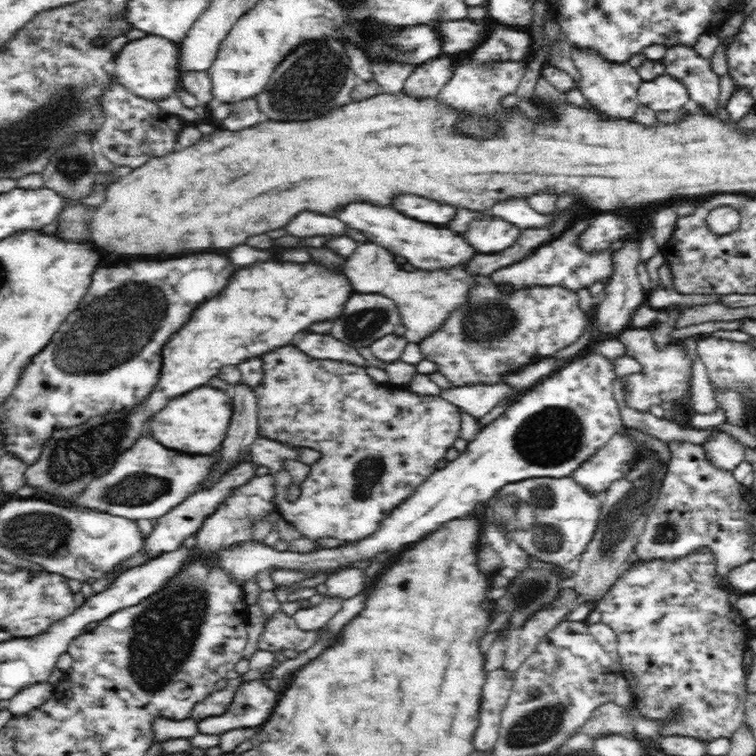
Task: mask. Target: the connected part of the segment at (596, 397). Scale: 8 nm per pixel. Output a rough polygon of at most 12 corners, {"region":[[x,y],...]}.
{"region":[[612,359],[537,382],[366,540],[248,543],[223,565],[335,569],[402,551],[508,484],[570,476],[622,425]]}

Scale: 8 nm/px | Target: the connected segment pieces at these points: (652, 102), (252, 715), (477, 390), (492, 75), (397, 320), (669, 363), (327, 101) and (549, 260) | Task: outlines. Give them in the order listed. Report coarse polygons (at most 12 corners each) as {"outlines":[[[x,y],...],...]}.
{"outlines":[[[659,76],[639,86],[640,103],[672,112],[690,102],[683,82]],[[264,680],[241,683],[220,716],[203,734],[260,728],[279,697]],[[502,382],[443,389],[438,395],[479,419],[504,394]],[[522,62],[456,68],[438,104],[496,116],[524,78]],[[383,294],[348,298],[332,336],[360,349],[403,322]],[[646,327],[615,333],[643,366],[622,379],[626,406],[692,402],[691,360]],[[343,40],[300,42],[256,96],[276,122],[352,102]],[[576,221],[548,246],[490,273],[504,298],[524,289],[580,290],[612,272],[610,254],[575,246]]]}

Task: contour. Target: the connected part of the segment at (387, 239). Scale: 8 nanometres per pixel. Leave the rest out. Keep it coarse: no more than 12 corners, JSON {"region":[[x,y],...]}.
{"region":[[352,202],[336,210],[348,228],[436,270],[466,262],[458,234],[388,206]]}

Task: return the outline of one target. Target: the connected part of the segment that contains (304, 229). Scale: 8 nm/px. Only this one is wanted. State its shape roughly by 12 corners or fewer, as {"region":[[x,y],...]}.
{"region":[[296,214],[288,232],[294,236],[346,236],[348,228],[334,216]]}

